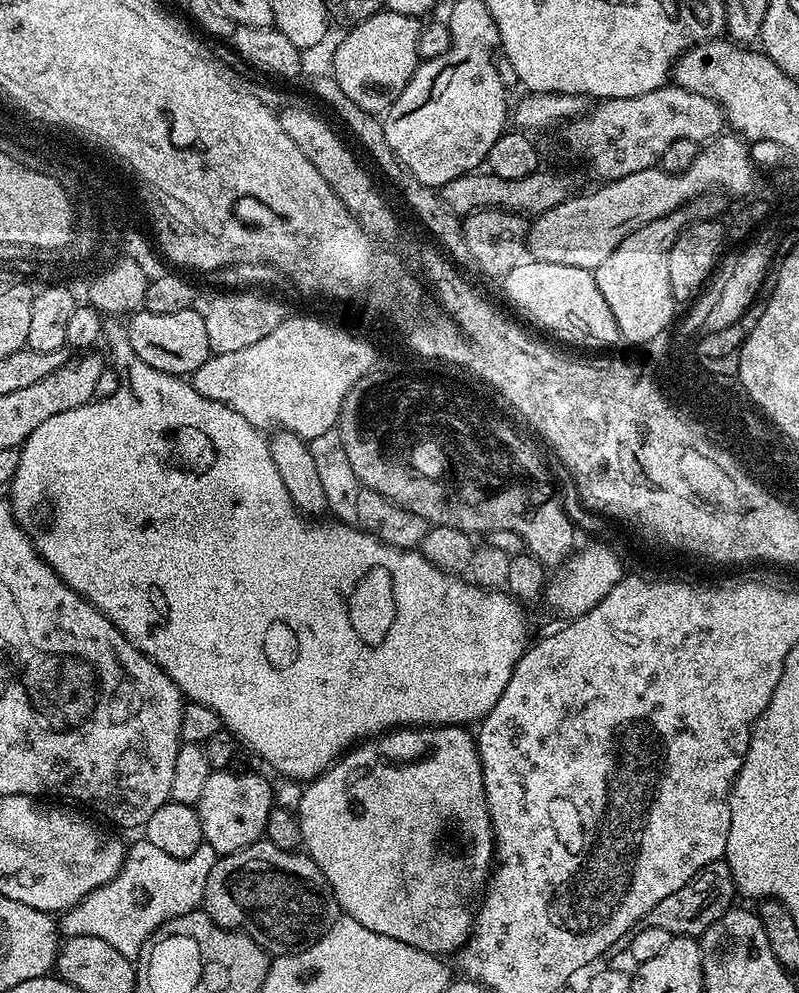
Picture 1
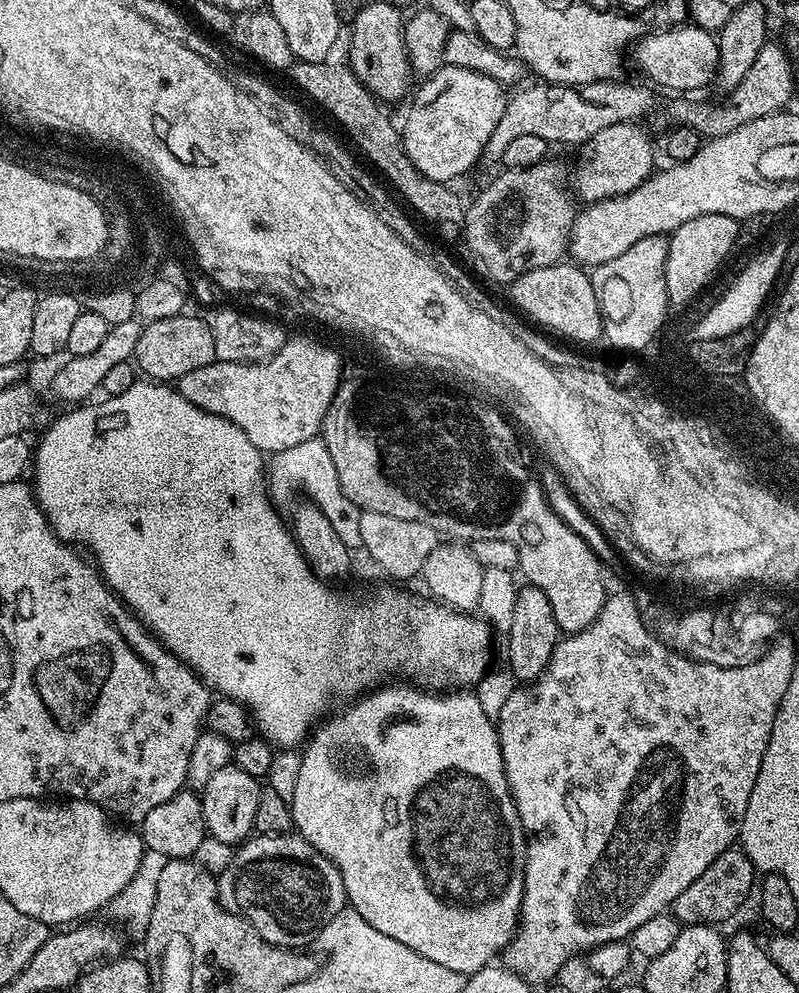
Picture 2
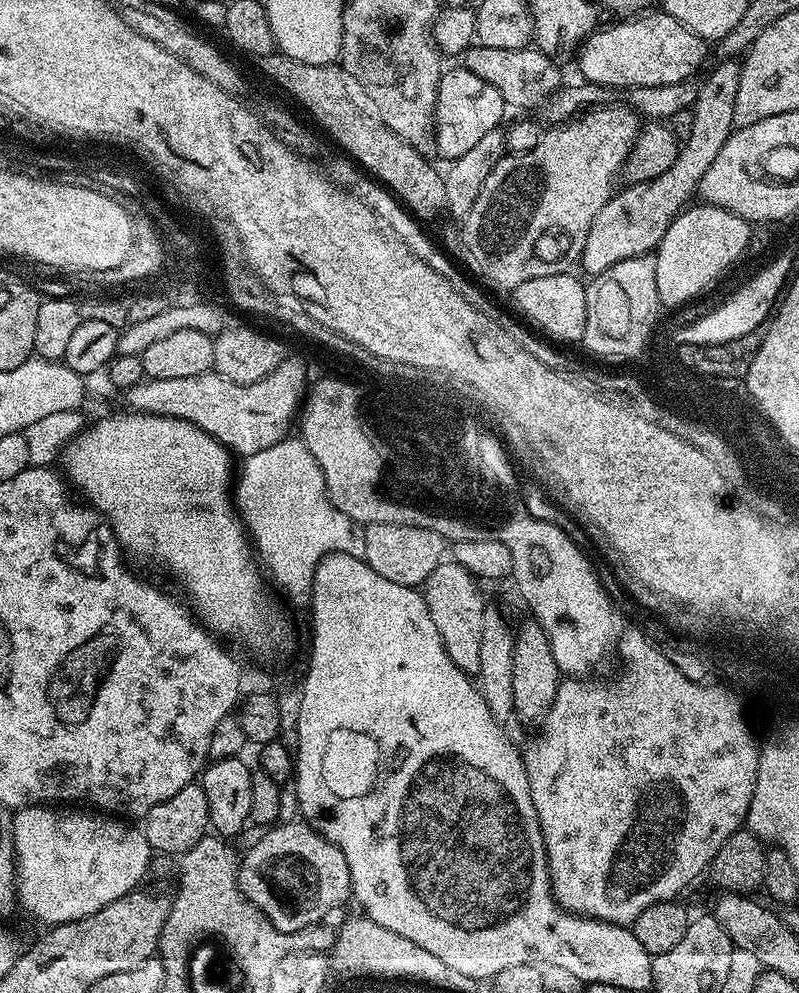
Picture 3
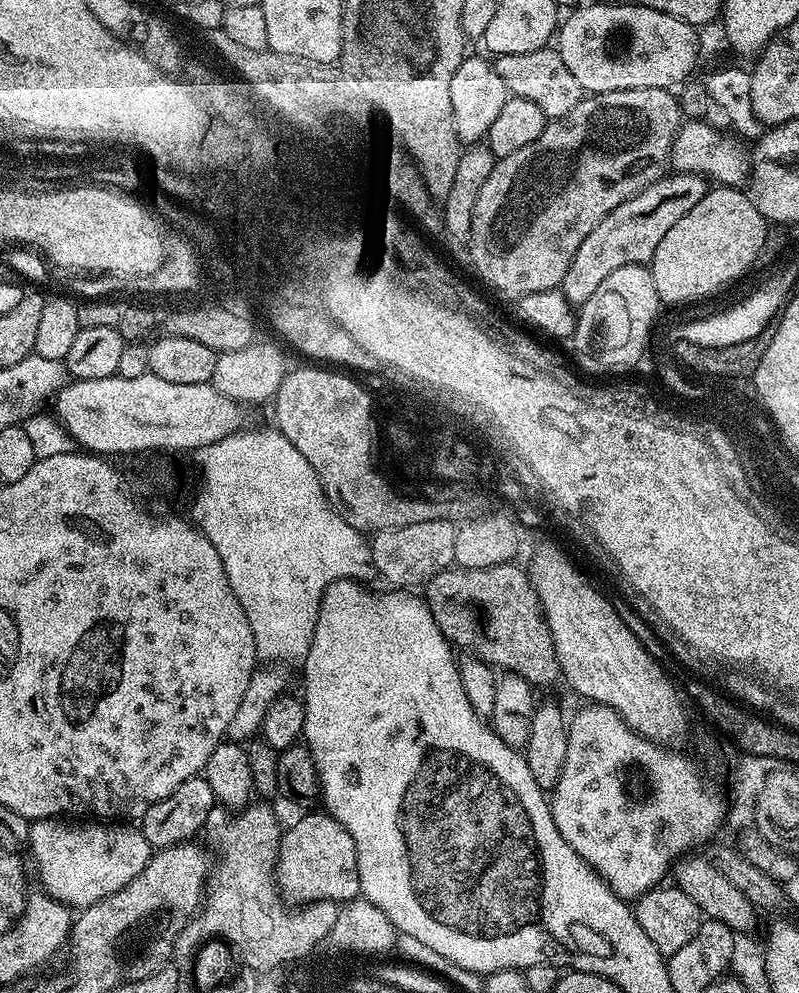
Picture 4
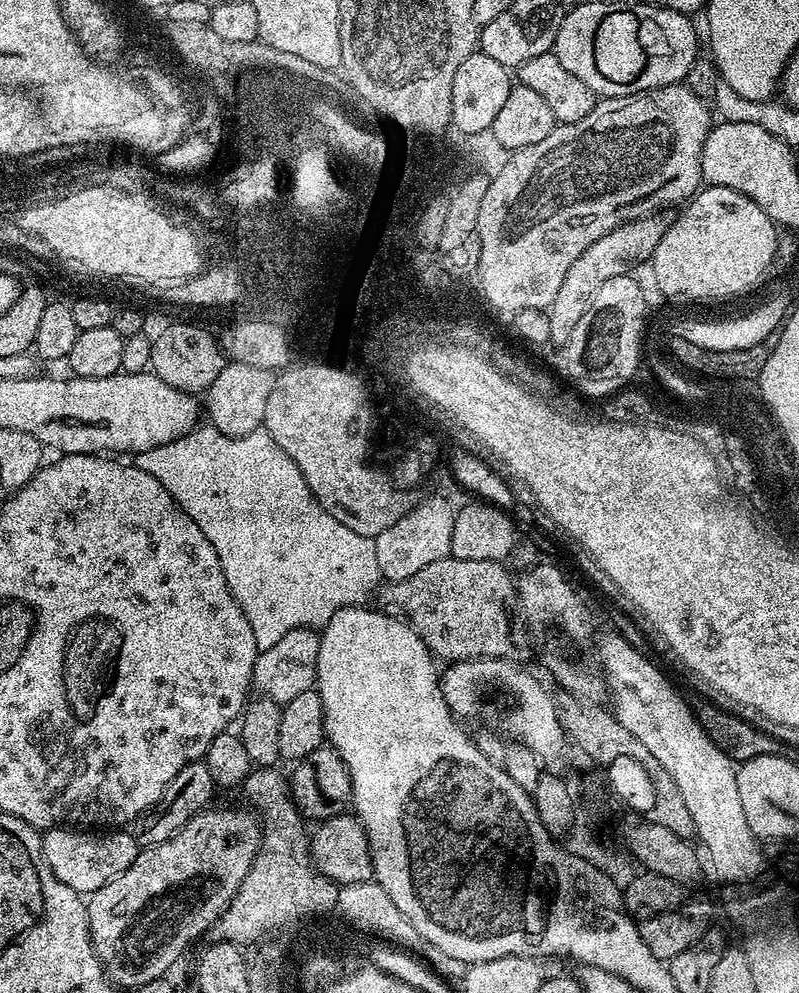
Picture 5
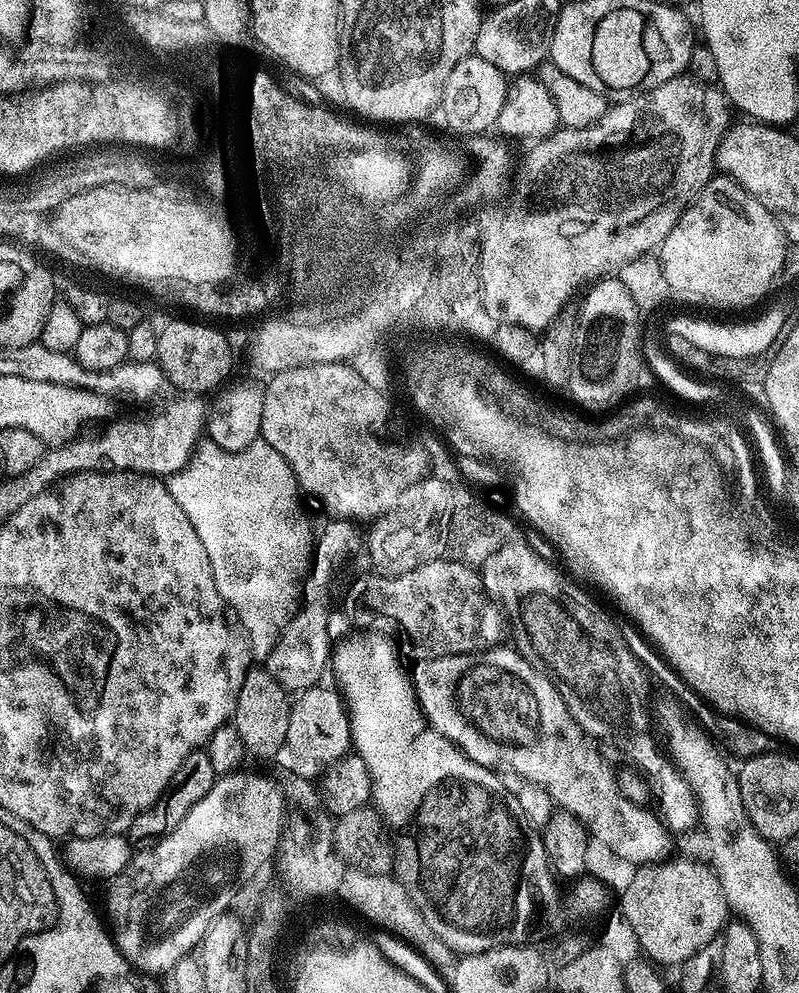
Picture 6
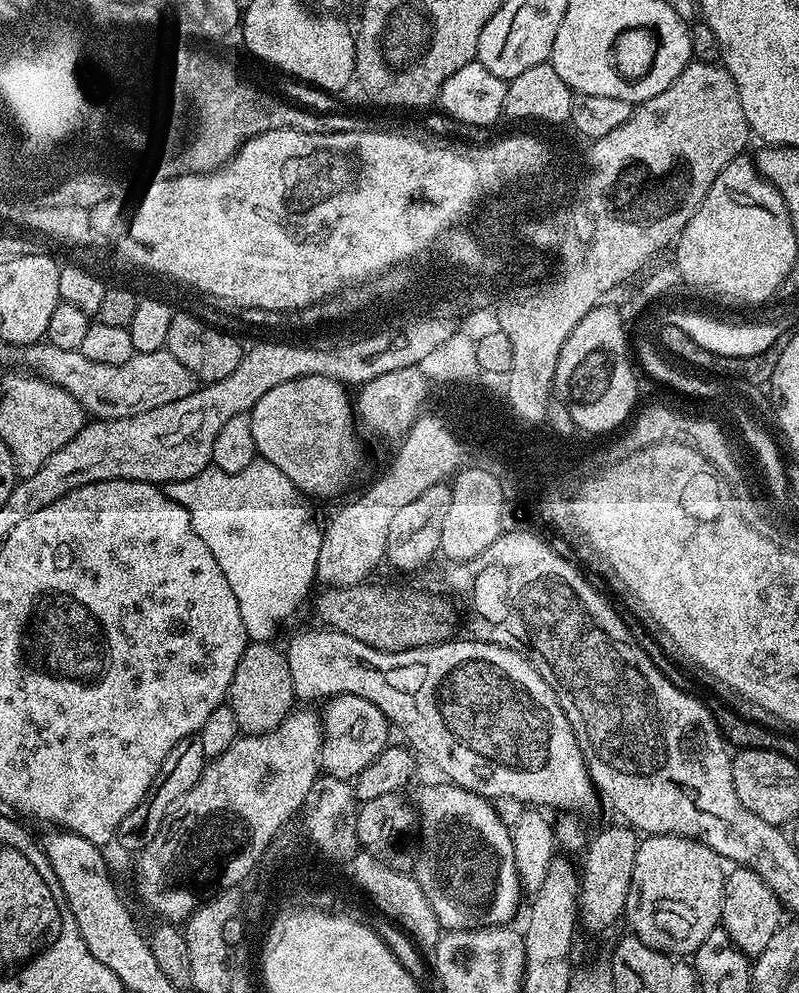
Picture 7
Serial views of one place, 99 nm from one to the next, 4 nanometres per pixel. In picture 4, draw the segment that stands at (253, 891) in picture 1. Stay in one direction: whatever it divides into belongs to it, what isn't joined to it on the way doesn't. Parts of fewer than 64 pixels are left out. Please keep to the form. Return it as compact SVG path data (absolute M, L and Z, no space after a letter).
M323 810L305 811L300 819L291 821L283 829L274 879L281 896L292 906L313 904L319 900L347 902L357 899L361 895L361 890L358 878L358 854L354 846L354 838L350 838L350 834L346 834L344 827L327 812Z

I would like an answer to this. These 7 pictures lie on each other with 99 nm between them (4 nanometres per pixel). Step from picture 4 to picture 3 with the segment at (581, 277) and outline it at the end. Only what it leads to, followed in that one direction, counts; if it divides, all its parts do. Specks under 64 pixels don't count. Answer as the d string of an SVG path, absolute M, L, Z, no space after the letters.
M736 58L723 59L717 64L708 81L703 81L697 100L692 104L690 111L694 126L676 161L658 178L637 181L624 190L619 189L594 218L580 259L587 275L601 273L626 258L645 256L655 251L670 222L693 201L692 196L697 195L702 178L718 158L718 150L726 146L726 138L730 138L736 128L734 98L738 98L742 64Z

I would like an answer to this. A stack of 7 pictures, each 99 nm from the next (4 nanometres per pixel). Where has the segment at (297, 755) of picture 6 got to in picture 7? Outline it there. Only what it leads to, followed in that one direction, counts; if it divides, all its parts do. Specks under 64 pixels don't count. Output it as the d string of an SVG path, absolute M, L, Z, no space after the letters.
M354 694L333 696L325 704L328 705L322 711L324 746L320 749L323 771L334 778L351 781L388 748L390 725L374 702L366 702L366 698L358 698Z

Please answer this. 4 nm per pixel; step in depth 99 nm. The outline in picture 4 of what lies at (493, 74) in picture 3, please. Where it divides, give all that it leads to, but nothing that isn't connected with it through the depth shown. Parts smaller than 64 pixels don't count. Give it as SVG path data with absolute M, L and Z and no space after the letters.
M552 46L530 50L530 54L496 56L494 67L498 78L502 78L502 82L506 82L509 96L527 98L530 102L534 102L534 106L540 107L542 114L549 120L557 120L570 114L570 110L574 110L574 106L578 106L578 102L583 100L586 95L578 78L574 78L574 74L570 74L566 62L562 62L560 51Z

